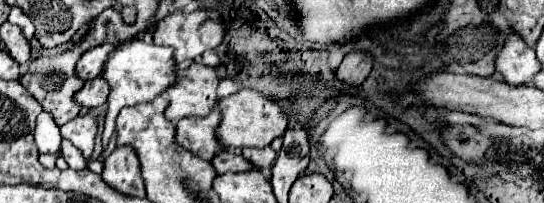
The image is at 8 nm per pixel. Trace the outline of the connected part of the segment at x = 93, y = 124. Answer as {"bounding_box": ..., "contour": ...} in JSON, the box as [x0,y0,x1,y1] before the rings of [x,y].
{"bounding_box":[61,115,97,159],"contour":[[[79,115],[61,127],[61,137],[69,139],[85,159],[91,157],[97,135],[97,119],[93,115]]]}

